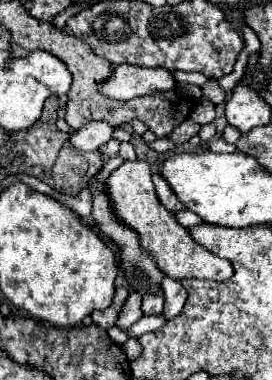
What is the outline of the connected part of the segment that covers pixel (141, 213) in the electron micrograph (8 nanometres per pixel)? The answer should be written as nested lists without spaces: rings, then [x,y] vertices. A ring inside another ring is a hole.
[[[134,160],[124,162],[120,168],[116,168],[108,180],[106,180],[106,192],[112,202],[112,210],[116,218],[132,228],[138,234],[140,246],[152,256],[160,272],[172,280],[184,280],[184,278],[202,278],[202,280],[228,280],[232,276],[232,264],[224,258],[218,258],[216,254],[210,254],[206,248],[196,244],[188,230],[182,228],[174,214],[168,212],[158,200],[152,184],[152,172],[146,162]]]

